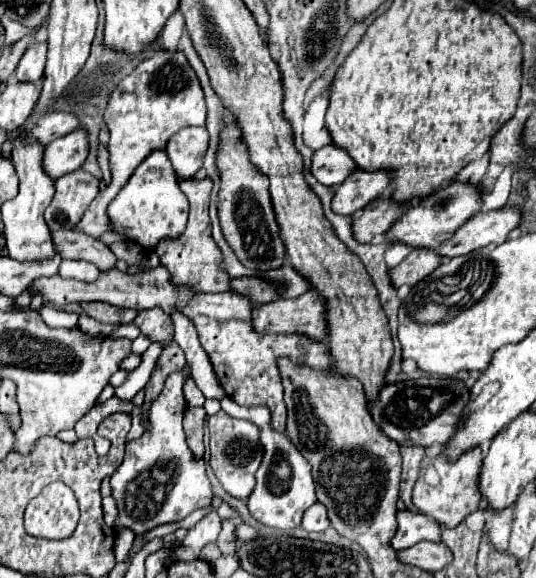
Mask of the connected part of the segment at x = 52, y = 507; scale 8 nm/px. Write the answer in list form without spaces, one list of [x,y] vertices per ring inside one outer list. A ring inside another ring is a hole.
[[[63,482],[49,484],[28,504],[24,526],[28,534],[47,539],[69,537],[79,521],[79,508],[73,490]]]

